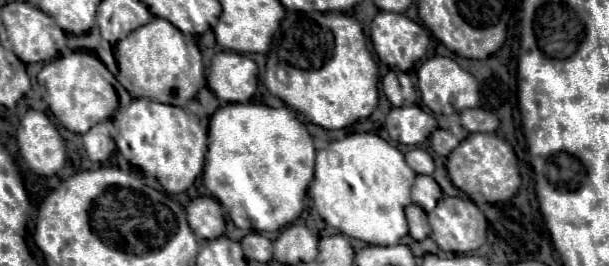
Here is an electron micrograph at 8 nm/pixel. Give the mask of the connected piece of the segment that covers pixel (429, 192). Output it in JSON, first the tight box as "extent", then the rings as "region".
{"extent":[411,176,443,212],"region":[[[417,176],[415,184],[413,184],[413,190],[411,190],[411,198],[425,212],[431,212],[435,208],[435,204],[443,198],[443,192],[431,176]]]}

